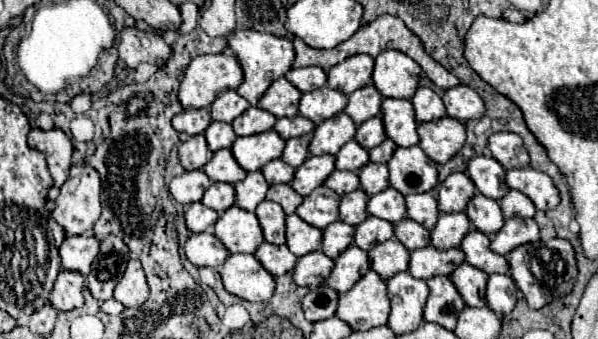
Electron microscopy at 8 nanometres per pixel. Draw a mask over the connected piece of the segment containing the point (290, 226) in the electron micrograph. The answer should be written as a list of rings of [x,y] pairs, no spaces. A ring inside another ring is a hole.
[[[297,214],[287,216],[287,246],[295,256],[305,256],[309,252],[319,250],[323,240],[323,232],[319,228],[311,228]]]

